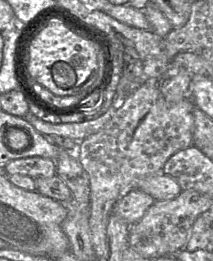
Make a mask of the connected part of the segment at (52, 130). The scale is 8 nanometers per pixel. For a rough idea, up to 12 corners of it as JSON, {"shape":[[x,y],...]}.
{"shape":[[119,103],[99,118],[80,123],[52,124],[30,112],[24,118],[44,136],[79,142],[99,131]]}

